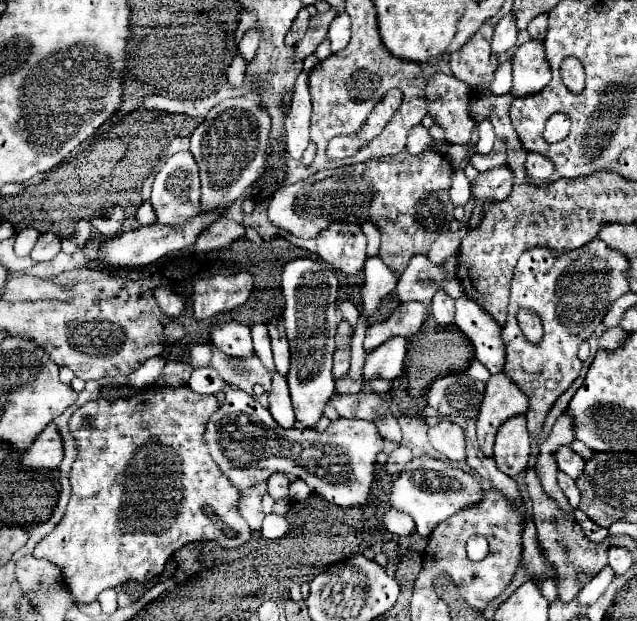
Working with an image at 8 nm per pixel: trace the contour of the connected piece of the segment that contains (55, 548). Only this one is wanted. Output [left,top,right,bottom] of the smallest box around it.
[34,385,248,603]

